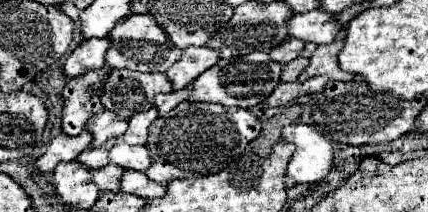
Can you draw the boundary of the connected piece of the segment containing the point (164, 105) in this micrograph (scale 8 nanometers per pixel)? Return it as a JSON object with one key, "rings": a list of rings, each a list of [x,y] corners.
{"rings":[[[189,86],[183,90],[173,90],[169,94],[159,94],[155,98],[155,108],[159,110],[159,116],[165,116],[169,110],[173,110],[177,104],[189,100]]]}

